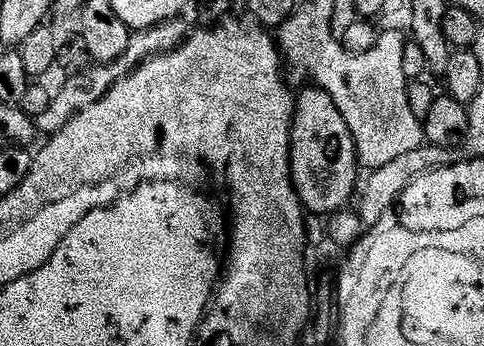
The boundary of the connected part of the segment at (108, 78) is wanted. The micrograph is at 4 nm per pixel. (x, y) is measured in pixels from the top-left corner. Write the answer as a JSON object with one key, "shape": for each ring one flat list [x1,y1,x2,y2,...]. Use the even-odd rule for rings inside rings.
{"shape":[[174,16,172,20,166,20,152,28,132,31,128,48,115,61,110,64,96,63,86,71,76,71,69,75,71,77,64,82,63,89,48,102,47,109,40,116,38,114,38,131,43,134,60,132,73,117,81,114,81,110,93,106,93,102,101,102,101,98,105,98,105,94,109,94,109,90,113,90,127,75,138,70,144,62,155,56,161,56,165,52,171,52,175,48,180,48,187,41,189,35,189,27,187,28,185,21,183,16]]}

